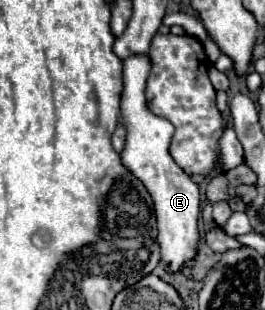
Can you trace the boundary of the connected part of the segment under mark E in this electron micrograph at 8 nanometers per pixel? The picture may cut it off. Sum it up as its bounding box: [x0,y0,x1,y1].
[122,55,202,275]

